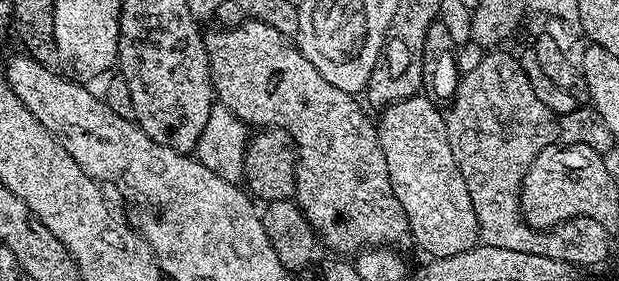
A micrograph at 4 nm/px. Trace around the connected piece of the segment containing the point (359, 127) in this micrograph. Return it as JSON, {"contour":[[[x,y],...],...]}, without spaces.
{"contour":[[[242,21],[239,25],[230,27],[215,27],[212,33],[208,32],[204,36],[203,42],[207,48],[209,55],[209,63],[211,64],[211,83],[214,92],[217,94],[217,101],[220,106],[227,108],[235,117],[246,122],[248,126],[254,127],[278,127],[286,129],[291,140],[295,143],[295,196],[303,214],[309,219],[309,223],[315,228],[315,233],[319,236],[320,242],[324,246],[327,245],[332,249],[335,255],[355,255],[365,249],[372,247],[400,247],[399,245],[412,244],[411,228],[409,227],[409,219],[405,215],[405,211],[401,207],[401,203],[397,203],[397,195],[393,195],[393,187],[389,179],[389,167],[385,163],[385,151],[381,151],[379,146],[379,131],[374,120],[367,118],[368,110],[362,104],[358,105],[356,98],[352,94],[341,91],[341,87],[333,87],[333,83],[329,83],[329,79],[325,79],[325,75],[321,75],[321,71],[317,71],[317,67],[313,67],[313,63],[309,63],[309,59],[305,59],[305,55],[299,49],[298,44],[292,38],[281,35],[281,31],[277,31],[277,27],[266,25],[260,21]]]}

